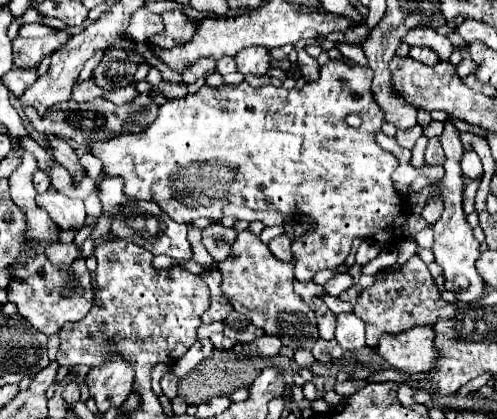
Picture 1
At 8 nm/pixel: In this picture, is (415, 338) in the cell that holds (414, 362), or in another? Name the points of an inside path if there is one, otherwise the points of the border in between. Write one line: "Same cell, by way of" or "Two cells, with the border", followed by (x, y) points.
Same cell, by way of (418, 350)

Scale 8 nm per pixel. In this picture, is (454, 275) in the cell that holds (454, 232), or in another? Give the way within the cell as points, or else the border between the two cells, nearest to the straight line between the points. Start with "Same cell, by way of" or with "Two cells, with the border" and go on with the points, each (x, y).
Same cell, by way of (456, 254)

